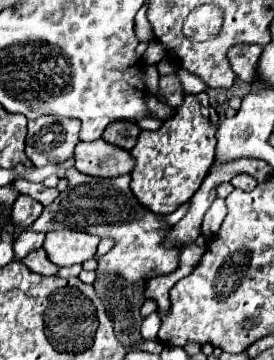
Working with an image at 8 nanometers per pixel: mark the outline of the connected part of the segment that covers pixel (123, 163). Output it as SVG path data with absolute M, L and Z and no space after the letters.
M105 140L77 142L75 146L75 168L83 174L97 178L115 178L129 174L135 166L133 156L119 146Z

